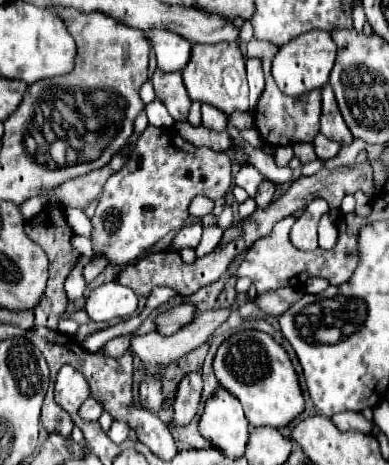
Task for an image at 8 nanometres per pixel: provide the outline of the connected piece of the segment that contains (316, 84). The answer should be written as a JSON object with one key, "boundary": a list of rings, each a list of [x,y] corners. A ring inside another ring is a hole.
{"boundary":[[[310,30],[310,34],[300,34],[298,38],[292,38],[288,44],[280,48],[280,52],[272,62],[272,76],[284,94],[298,98],[314,88],[322,88],[328,82],[334,60],[336,60],[336,44],[330,38],[330,32]]]}

